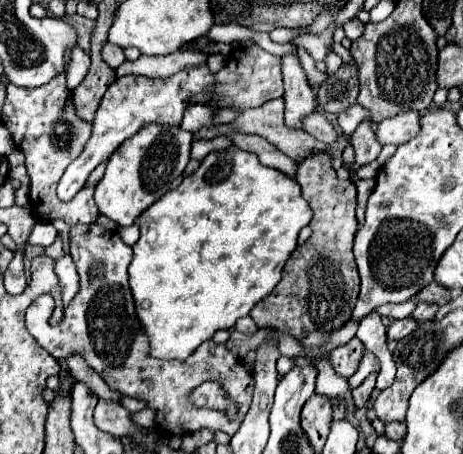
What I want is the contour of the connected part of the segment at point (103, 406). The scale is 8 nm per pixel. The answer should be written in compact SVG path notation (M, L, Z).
M99 400L95 406L95 412L93 412L93 418L95 418L95 426L99 430L109 432L113 436L129 436L129 434L143 430L141 426L133 424L129 420L129 412L113 400Z

